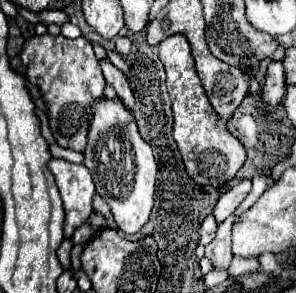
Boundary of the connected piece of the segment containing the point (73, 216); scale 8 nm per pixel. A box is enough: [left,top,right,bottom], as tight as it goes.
[48,160,94,238]

